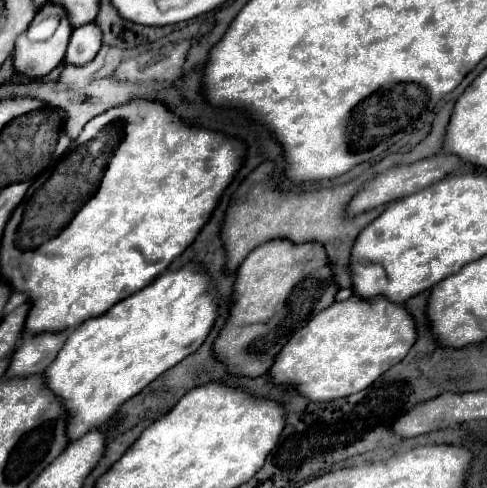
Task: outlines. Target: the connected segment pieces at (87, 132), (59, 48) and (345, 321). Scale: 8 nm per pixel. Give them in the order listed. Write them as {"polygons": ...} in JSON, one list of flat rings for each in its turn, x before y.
{"polygons":[[[102,113,100,117,94,117,86,127,84,127,84,131,80,133,80,141,90,141,92,137,96,137,96,133,100,131,100,129,104,129,106,127,106,113]],[[50,3,38,13,38,19,44,19,48,15,56,15,60,17,58,29,54,31,54,35,46,41,30,41,26,35,20,35,14,43,14,69,18,73,24,73,32,79,42,79,46,77,62,59,66,53,66,45,72,33,72,27,68,25,66,13,58,7,52,7]],[[350,297,348,301,330,305,304,329,296,331,274,357,268,375,276,385,292,385,310,401,332,401,366,389,382,373,400,363,414,341,414,319,404,305,392,305,384,297,374,301]]]}

